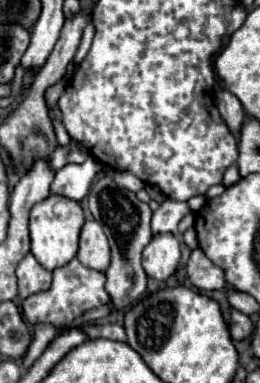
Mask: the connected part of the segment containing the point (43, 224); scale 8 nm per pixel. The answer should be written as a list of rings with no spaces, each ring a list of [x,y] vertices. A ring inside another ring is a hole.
[[[49,195],[49,199],[37,203],[31,209],[31,219],[29,219],[31,253],[43,269],[53,271],[57,267],[65,267],[77,255],[79,231],[81,231],[83,223],[85,223],[85,215],[83,215],[81,205],[73,203],[71,199],[65,199],[61,195]]]

